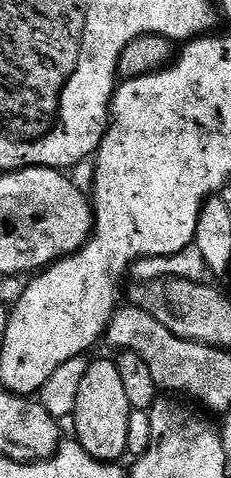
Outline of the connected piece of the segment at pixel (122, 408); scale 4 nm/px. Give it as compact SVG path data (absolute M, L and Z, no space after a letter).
M94 359L79 386L79 398L75 398L75 410L71 417L73 428L77 431L77 443L83 446L87 454L91 454L91 458L102 462L120 461L120 456L124 457L128 450L128 420L133 412L127 402L127 393L123 390L116 363L112 359Z

